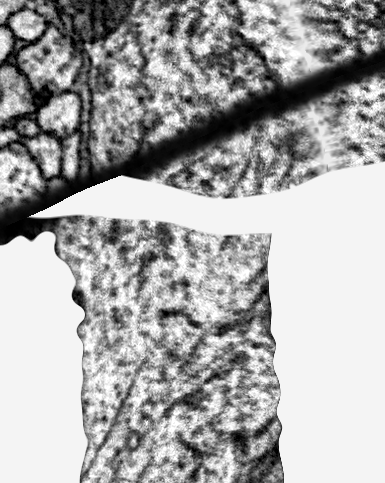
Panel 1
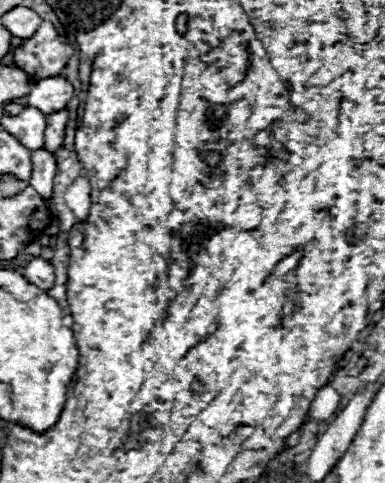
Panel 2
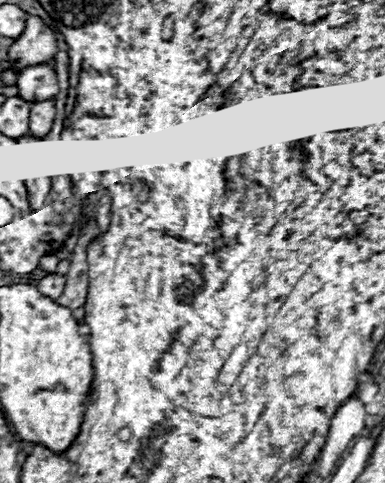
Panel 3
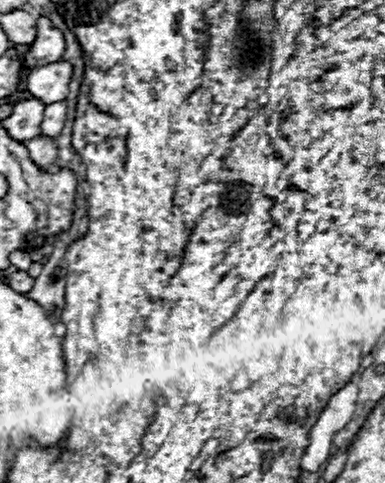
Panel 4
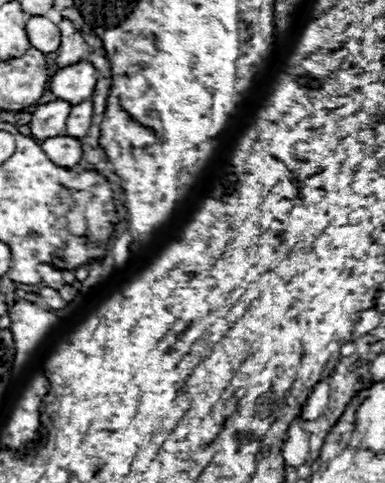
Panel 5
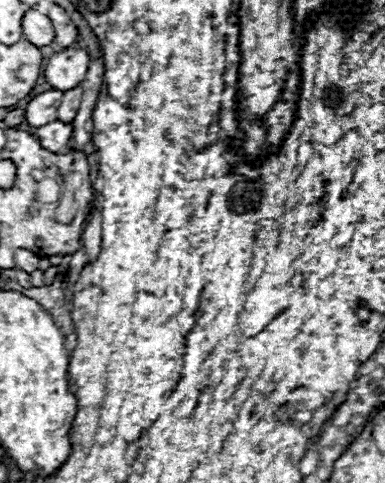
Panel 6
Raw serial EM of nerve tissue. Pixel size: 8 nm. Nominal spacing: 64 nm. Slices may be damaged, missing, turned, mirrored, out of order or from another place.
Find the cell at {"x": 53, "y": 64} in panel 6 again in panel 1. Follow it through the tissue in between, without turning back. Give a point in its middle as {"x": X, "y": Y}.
{"x": 61, "y": 115}

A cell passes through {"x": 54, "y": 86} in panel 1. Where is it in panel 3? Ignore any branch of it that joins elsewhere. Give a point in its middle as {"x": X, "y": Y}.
{"x": 39, "y": 44}

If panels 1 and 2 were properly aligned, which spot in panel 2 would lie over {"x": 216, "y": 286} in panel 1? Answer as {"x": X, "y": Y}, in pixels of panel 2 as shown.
{"x": 221, "y": 275}

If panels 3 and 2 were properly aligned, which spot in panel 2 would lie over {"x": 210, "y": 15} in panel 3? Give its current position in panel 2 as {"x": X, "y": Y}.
{"x": 226, "y": 18}

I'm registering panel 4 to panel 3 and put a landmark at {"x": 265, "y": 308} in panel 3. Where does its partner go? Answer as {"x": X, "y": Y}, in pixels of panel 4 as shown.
{"x": 239, "y": 301}

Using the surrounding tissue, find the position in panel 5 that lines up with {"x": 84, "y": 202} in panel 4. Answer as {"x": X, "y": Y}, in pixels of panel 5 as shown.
{"x": 119, "y": 219}

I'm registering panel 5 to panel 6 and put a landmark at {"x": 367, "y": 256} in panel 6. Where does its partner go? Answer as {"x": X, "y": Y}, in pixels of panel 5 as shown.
{"x": 348, "y": 243}

